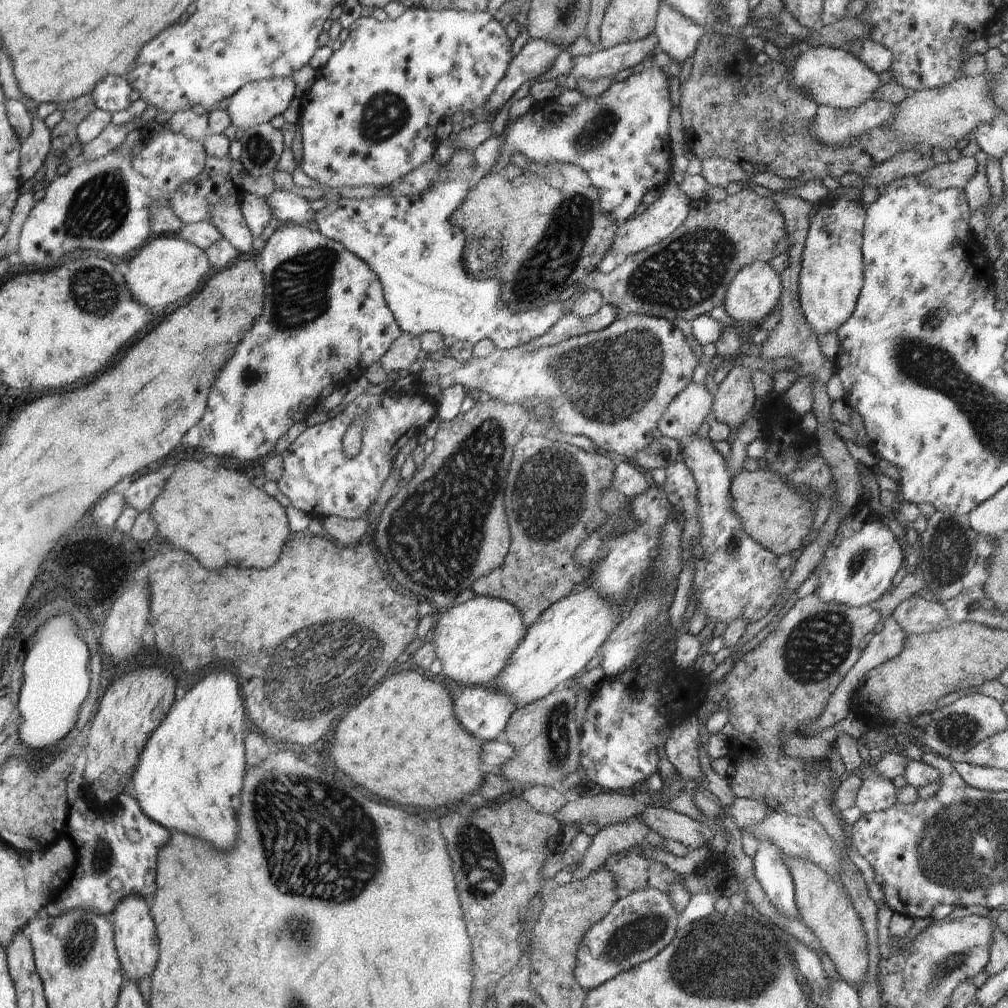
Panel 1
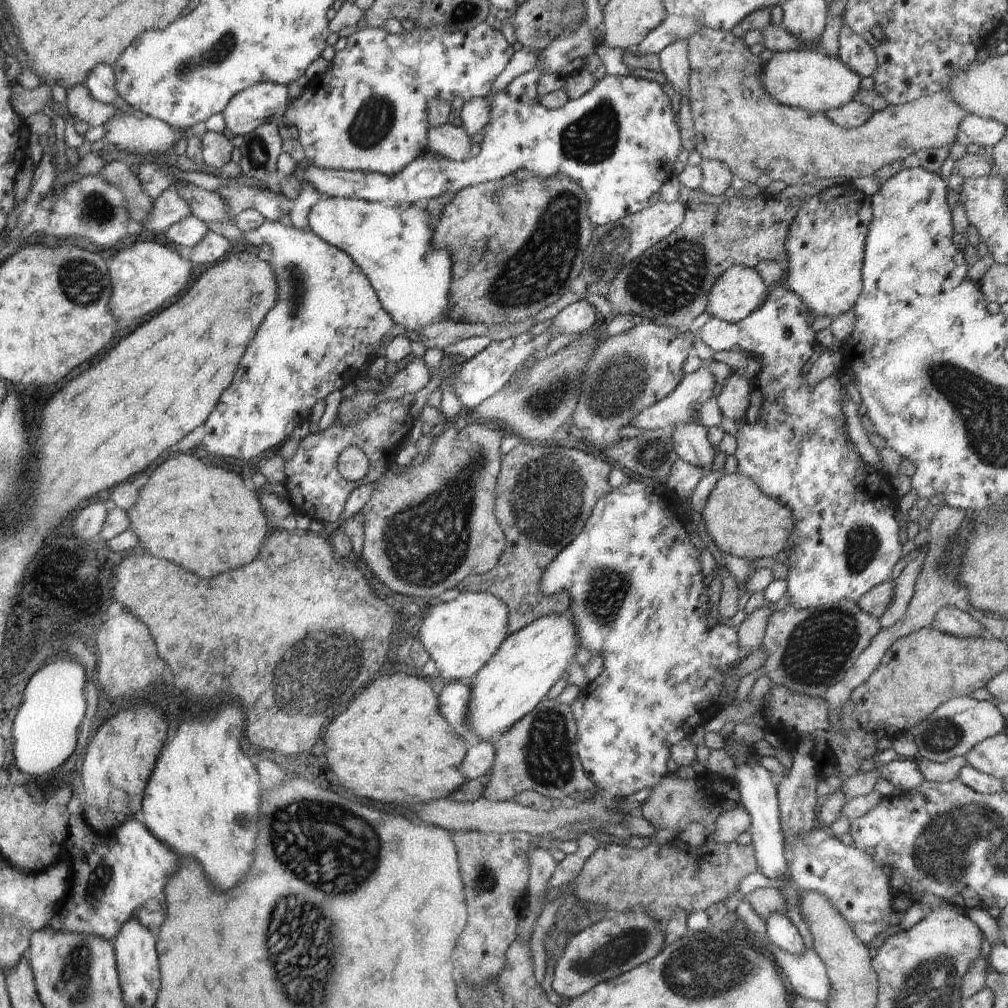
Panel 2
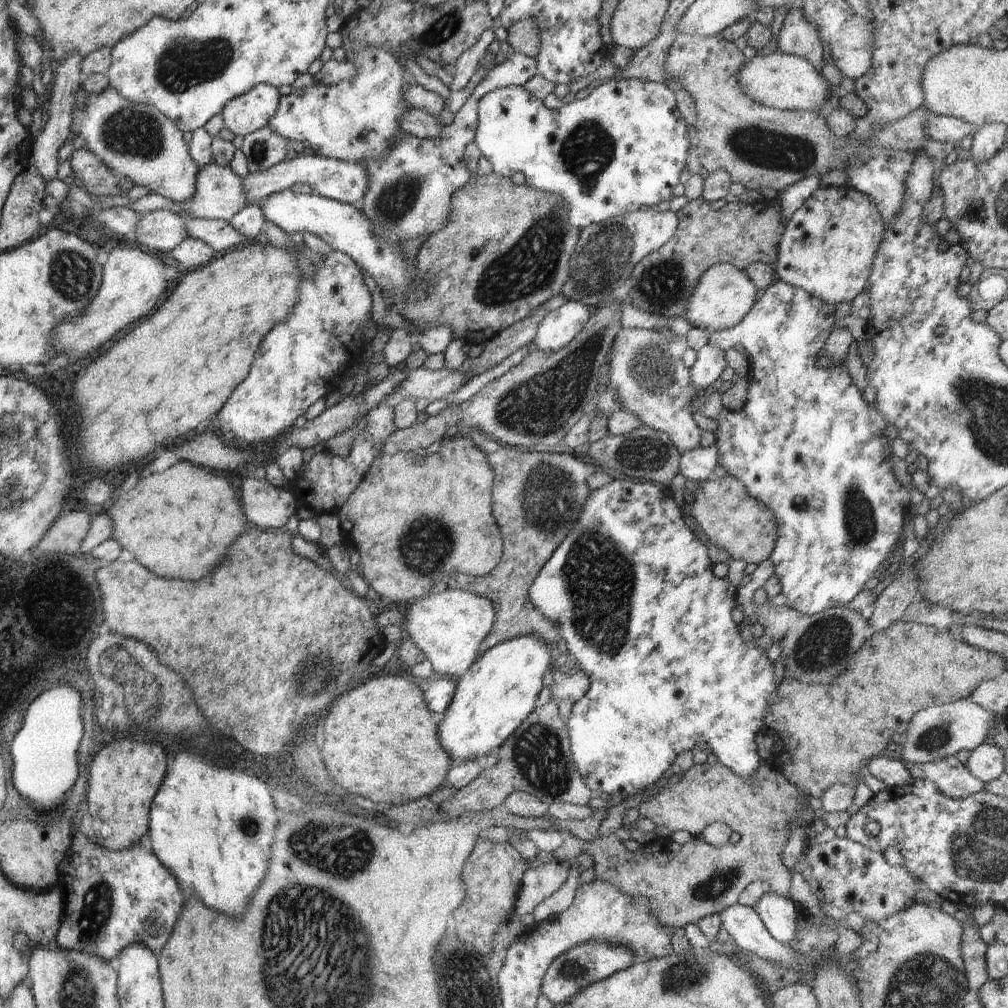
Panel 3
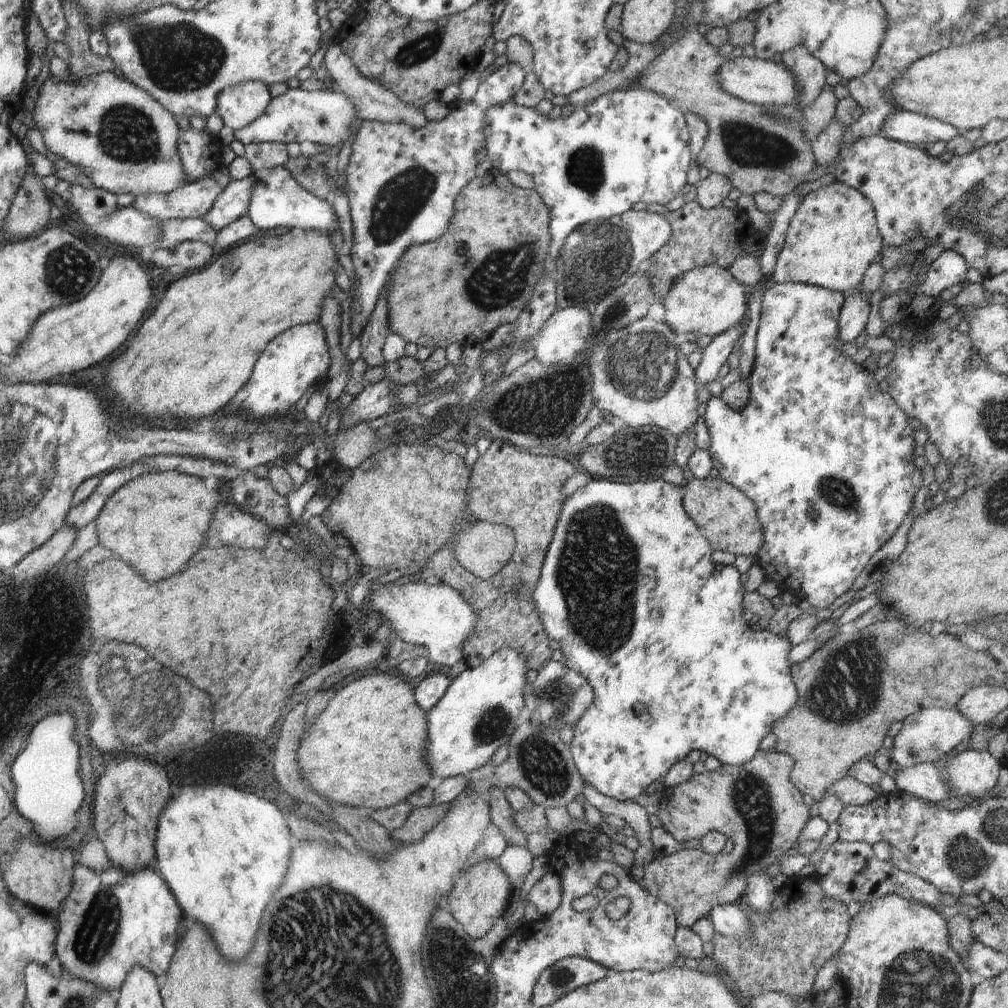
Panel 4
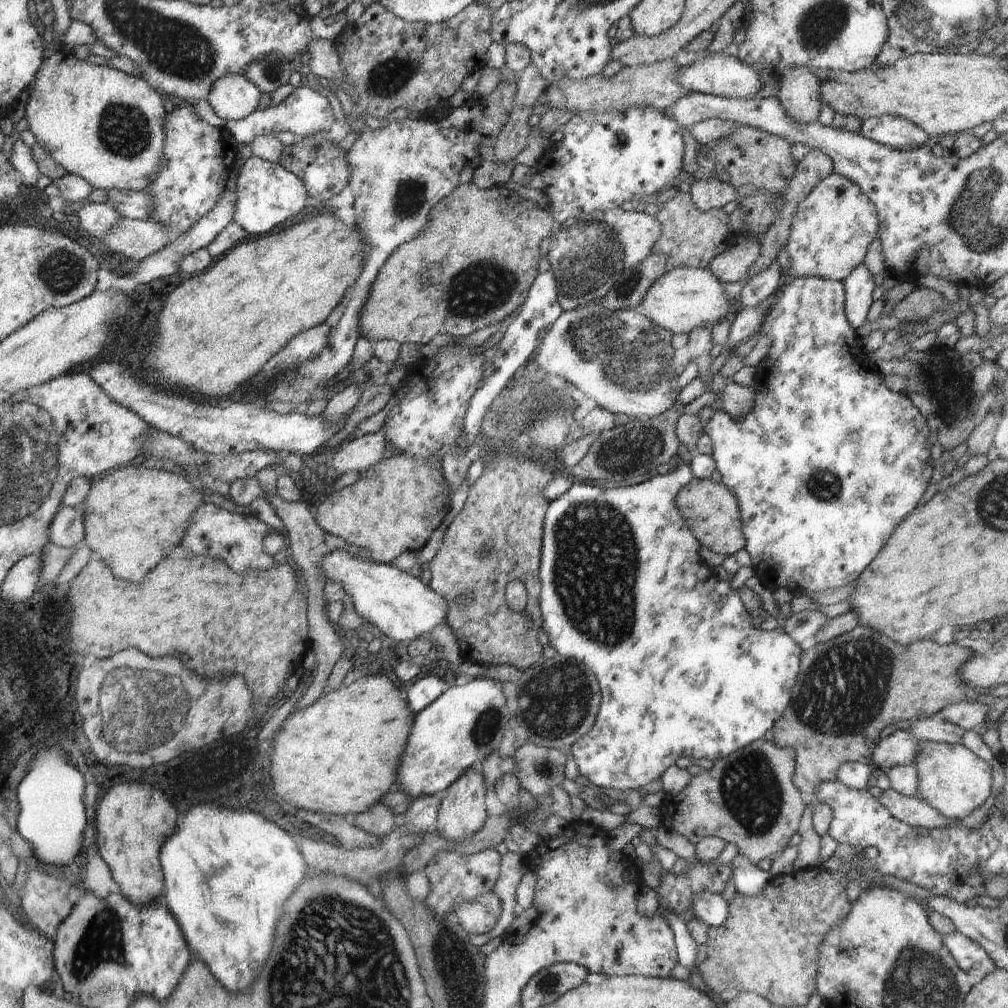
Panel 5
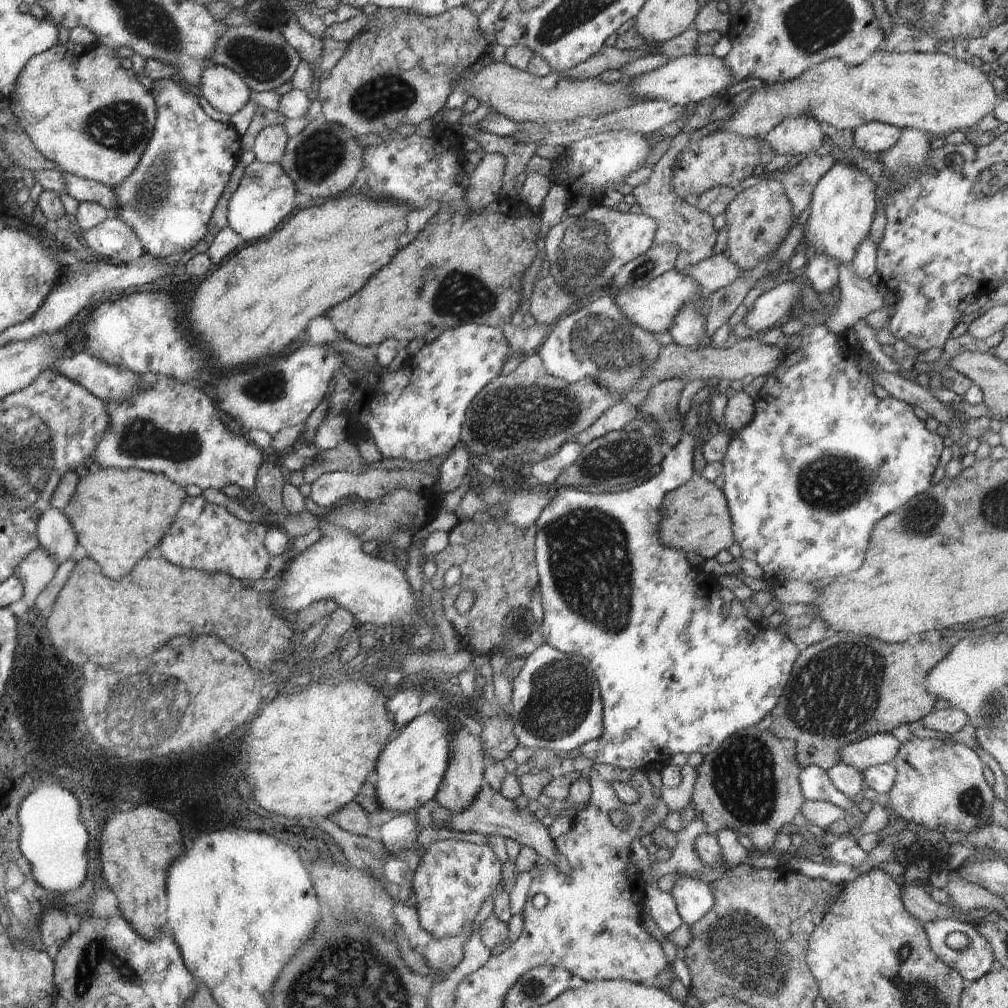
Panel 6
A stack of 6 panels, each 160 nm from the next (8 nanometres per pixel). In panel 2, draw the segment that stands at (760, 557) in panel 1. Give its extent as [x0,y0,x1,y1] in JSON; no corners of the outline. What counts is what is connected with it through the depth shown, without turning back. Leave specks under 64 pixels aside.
[669,422,715,472]

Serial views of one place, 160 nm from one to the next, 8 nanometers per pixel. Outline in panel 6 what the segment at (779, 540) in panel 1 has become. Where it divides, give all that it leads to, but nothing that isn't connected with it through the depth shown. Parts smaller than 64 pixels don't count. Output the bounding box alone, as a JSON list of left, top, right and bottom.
[658,476,736,562]

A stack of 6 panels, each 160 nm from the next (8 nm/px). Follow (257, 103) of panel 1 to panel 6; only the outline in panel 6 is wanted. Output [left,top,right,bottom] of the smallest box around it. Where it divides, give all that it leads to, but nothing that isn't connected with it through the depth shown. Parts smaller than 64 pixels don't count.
[198,64,250,117]

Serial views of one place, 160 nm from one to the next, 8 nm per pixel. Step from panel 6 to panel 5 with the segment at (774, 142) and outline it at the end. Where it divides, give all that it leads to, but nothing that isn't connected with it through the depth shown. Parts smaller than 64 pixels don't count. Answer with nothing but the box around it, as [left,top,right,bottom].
[778,66,820,124]

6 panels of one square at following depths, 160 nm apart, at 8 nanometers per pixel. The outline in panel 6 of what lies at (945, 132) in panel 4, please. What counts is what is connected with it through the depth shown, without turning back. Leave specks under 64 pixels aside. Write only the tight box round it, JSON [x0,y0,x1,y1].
[854,122,902,154]

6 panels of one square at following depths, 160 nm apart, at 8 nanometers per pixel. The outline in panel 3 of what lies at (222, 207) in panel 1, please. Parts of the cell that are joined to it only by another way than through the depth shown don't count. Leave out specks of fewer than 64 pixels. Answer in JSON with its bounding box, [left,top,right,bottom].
[70,88,198,204]

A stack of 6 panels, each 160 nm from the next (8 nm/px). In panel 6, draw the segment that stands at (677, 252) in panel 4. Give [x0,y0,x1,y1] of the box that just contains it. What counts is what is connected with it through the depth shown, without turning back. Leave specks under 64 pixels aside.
[632,163,717,270]

